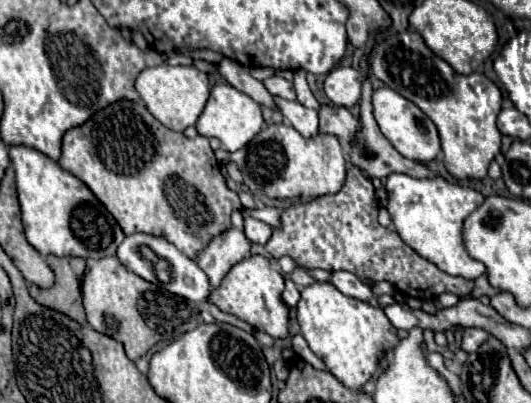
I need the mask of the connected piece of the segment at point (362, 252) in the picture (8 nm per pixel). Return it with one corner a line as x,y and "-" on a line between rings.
349,164
345,186
337,194
321,196
311,202
295,204
281,214
281,228
273,230
271,240
265,244
265,250
273,258
289,254
305,268
323,268
323,270
349,270
359,276
365,284
387,280
401,294
413,296
419,300
435,300
443,292
457,294
465,298
473,290
473,280
451,276
439,270
433,262
419,256
409,248
397,232
383,228
377,222
379,208
375,206
375,188
369,178
363,176
359,168

